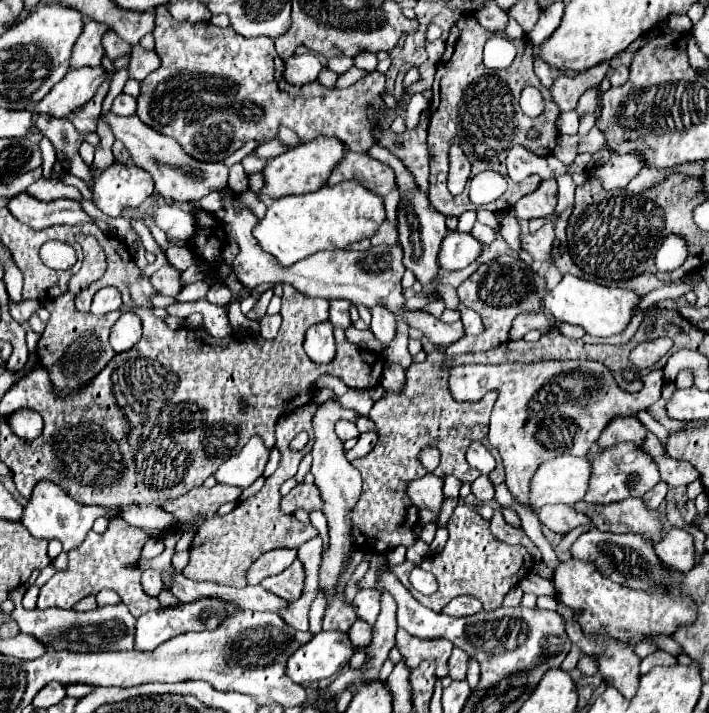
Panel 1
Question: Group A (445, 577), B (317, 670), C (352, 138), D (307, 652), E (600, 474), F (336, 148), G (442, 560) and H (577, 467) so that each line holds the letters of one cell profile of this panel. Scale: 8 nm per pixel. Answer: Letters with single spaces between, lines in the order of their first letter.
A G
B D
C
E
F
H

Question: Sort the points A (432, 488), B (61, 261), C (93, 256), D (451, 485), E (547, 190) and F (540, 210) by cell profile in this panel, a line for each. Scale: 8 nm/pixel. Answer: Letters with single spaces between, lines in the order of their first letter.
A
B
C
D
E F

